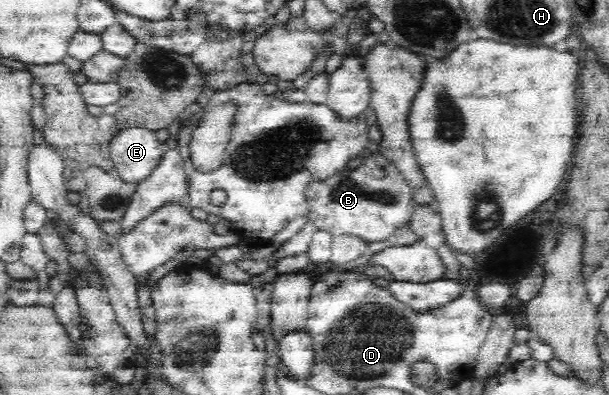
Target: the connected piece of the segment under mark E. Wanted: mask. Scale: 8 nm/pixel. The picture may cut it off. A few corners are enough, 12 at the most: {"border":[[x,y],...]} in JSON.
{"border":[[119,129],[114,174],[134,189],[164,153],[155,131]]}

